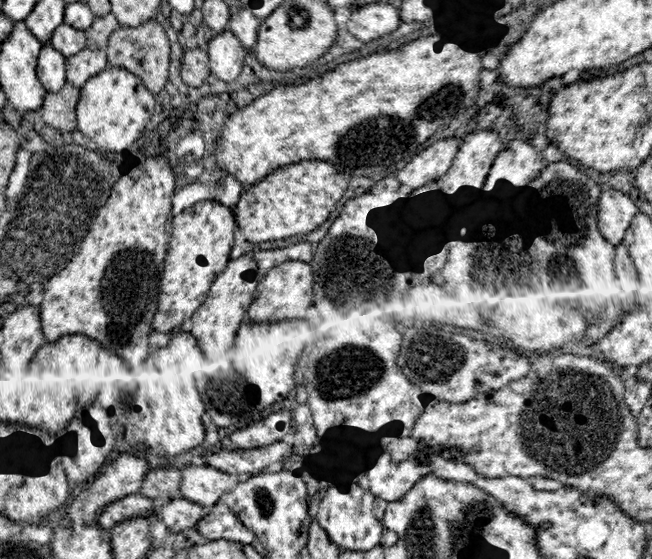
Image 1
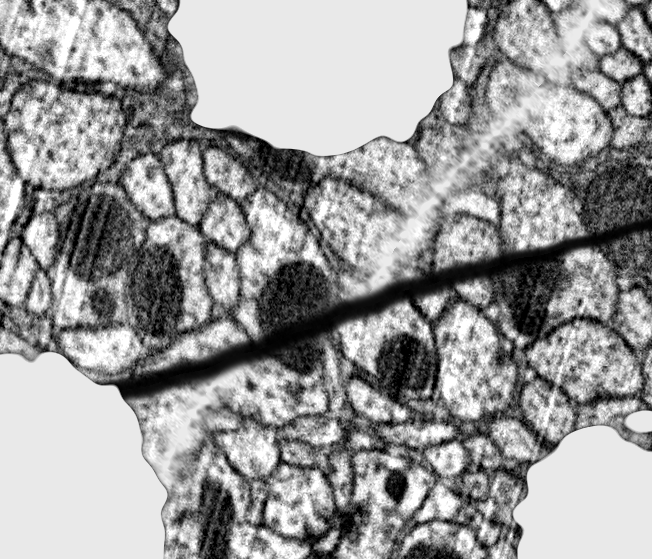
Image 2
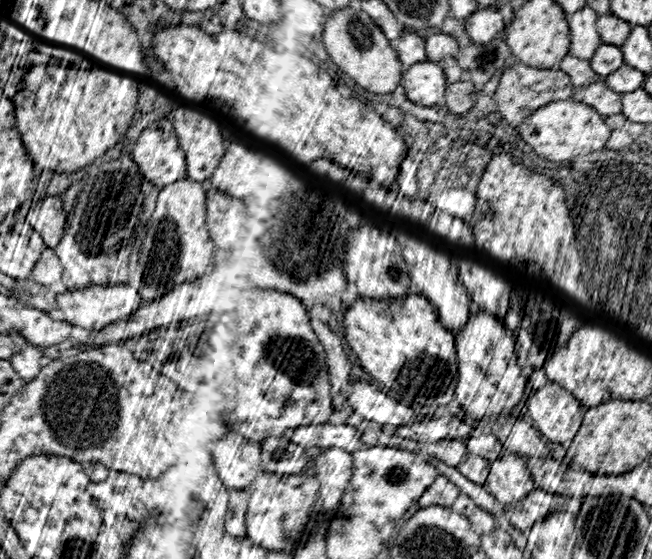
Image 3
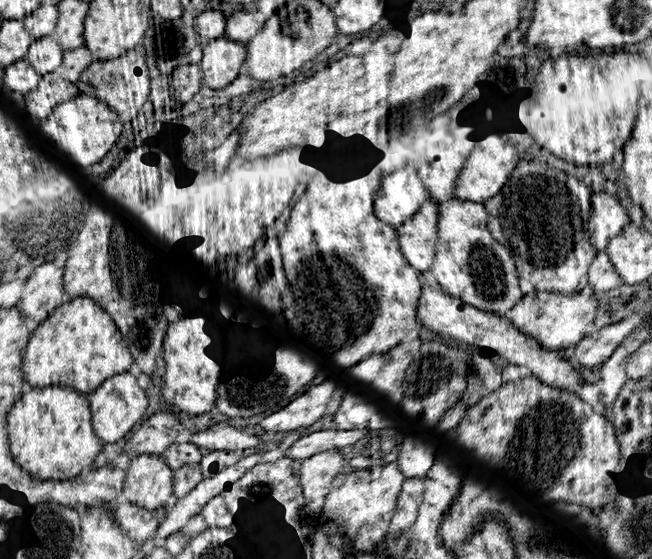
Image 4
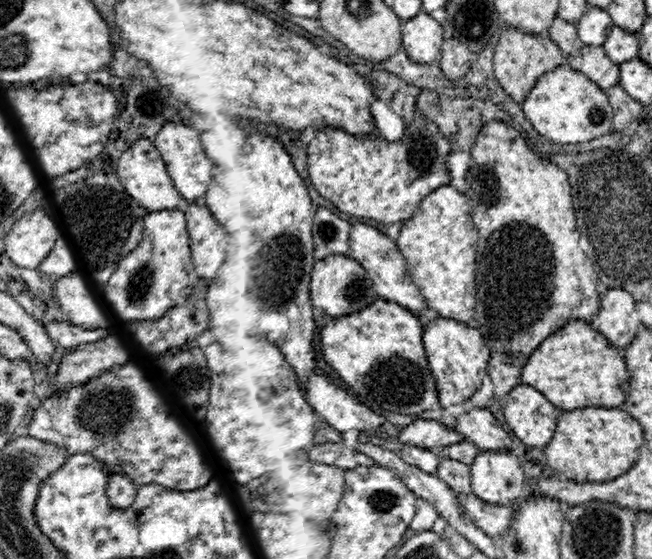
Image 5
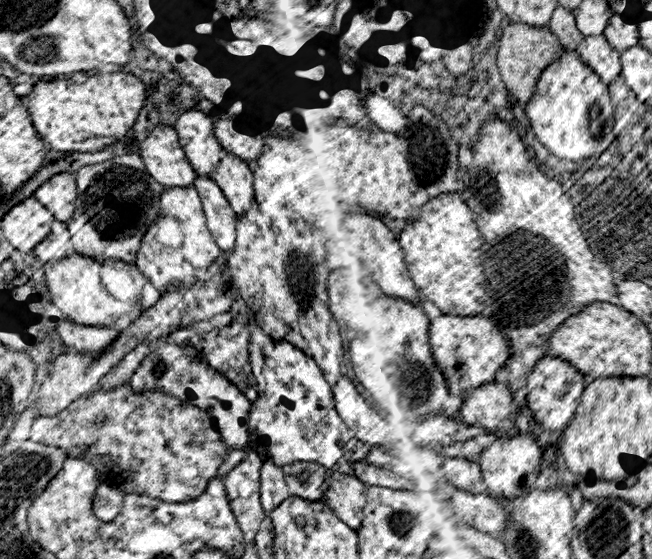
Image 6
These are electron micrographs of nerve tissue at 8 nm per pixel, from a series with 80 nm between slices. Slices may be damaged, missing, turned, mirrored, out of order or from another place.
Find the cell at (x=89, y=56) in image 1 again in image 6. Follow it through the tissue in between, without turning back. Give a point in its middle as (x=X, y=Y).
(x=595, y=50)

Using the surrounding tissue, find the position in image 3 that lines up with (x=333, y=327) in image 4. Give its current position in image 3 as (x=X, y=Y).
(x=309, y=253)

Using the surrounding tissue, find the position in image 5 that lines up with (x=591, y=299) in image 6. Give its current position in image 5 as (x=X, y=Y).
(x=570, y=311)

